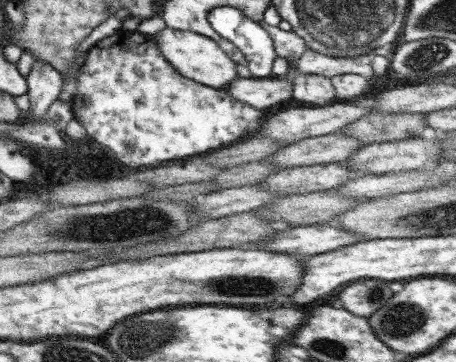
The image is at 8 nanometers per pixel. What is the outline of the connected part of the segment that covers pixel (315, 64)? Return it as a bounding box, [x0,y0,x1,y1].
[293,49,373,79]

